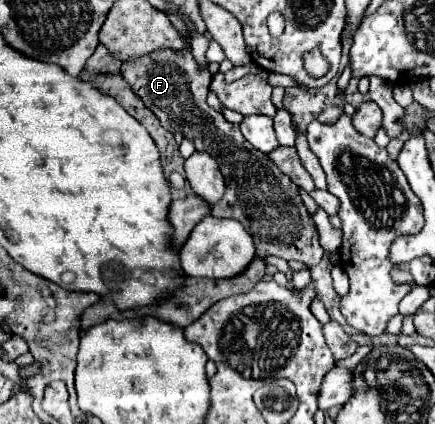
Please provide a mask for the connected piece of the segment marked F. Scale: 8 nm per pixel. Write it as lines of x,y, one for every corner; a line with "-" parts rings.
191,36
183,38
183,42
187,44
189,52
169,52
169,50
157,50
151,54
145,54
141,58
135,58
127,64
121,66
121,76
125,78
125,82
129,82
131,90
143,100
143,104
147,108
151,108
151,112
159,118
161,126
167,128
169,132
181,132
185,138
189,138
197,150
205,150
209,152
213,158
217,158
219,168
225,176
225,196
213,206
213,216
215,218
233,218
237,222
241,222
249,234
255,240
255,248
257,248
257,256
265,258
265,256
279,256
283,260
301,260
307,266
315,266
319,264
319,260
323,258
325,250
319,244
319,236
317,236
317,228
311,222
311,216
305,208
305,204
301,202
299,196
299,188
289,180
289,176
281,174
281,170
269,160
267,154
255,150
241,134
239,126
229,124
223,114
215,112
213,108
207,106
207,94
209,94
209,84
211,84
211,74
209,70
199,70
193,54
191,54

